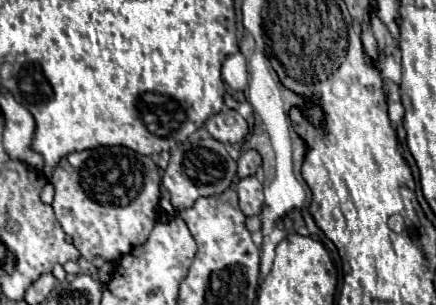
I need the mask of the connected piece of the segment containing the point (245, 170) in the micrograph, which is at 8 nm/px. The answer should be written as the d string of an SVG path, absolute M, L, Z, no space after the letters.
M243 150L239 160L237 160L237 174L239 174L239 178L253 176L259 164L261 164L261 156L259 156L257 150Z

